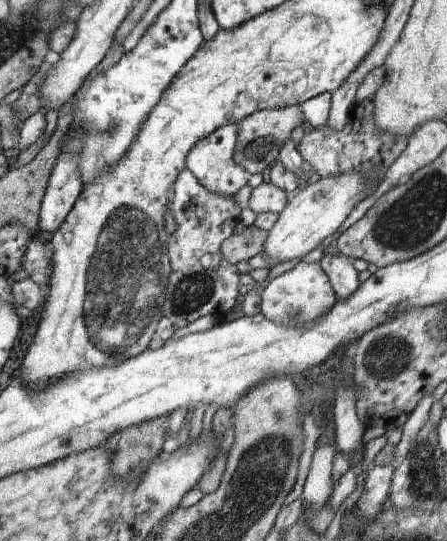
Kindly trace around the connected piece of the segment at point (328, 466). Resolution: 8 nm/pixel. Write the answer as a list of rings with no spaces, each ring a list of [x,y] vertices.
[[[319,445],[312,457],[312,464],[304,483],[304,492],[301,497],[305,506],[315,507],[317,499],[325,499],[325,505],[329,502],[333,487],[333,469],[335,455],[339,452],[338,445]]]

